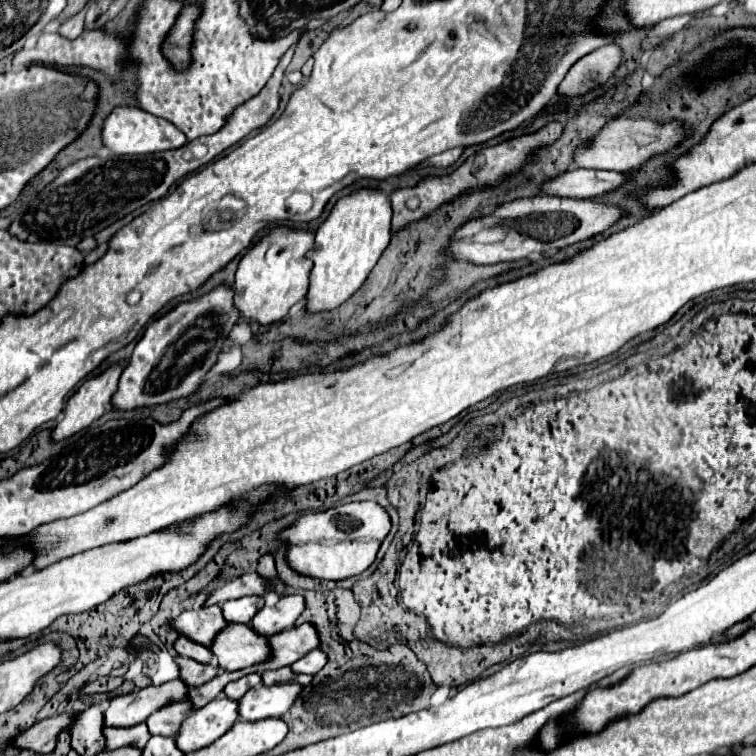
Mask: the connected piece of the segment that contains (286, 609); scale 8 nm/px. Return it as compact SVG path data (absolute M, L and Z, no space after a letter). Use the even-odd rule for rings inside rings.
M289 594L289 596L281 596L279 602L275 606L265 606L261 608L255 618L251 620L251 626L263 634L263 636L271 636L275 632L287 630L295 626L295 620L301 616L305 608L305 598L303 594Z

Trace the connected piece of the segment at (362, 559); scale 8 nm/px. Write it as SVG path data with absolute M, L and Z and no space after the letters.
M351 502L325 512L301 516L291 528L281 532L289 542L287 560L301 574L321 580L343 580L367 570L377 558L379 546L391 532L391 518L377 502Z

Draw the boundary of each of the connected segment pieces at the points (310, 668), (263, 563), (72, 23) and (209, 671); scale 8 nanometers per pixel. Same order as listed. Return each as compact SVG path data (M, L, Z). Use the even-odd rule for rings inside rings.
M317 648L315 652L309 652L307 656L303 656L303 658L299 658L295 664L291 664L291 670L293 672L301 672L301 674L317 674L323 666L327 664L327 654L321 650L321 648Z
M267 552L259 558L259 566L257 566L257 572L265 578L275 578L277 576L277 570L275 570L275 554L273 552Z
M81 10L79 14L75 14L67 22L63 22L57 32L67 38L77 38L83 32L83 18L85 18L85 10Z
M175 656L175 662L179 664L181 678L189 686L201 686L219 674L217 664L195 664L195 660L187 660L185 656Z

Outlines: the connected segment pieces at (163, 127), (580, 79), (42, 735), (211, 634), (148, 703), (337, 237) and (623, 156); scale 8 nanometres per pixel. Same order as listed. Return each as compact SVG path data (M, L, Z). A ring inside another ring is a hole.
M133 106L113 108L113 112L103 122L101 140L103 140L103 146L107 146L113 154L151 154L151 152L181 148L187 142L185 134L175 124Z
M607 44L577 60L565 80L559 84L559 94L585 94L589 88L605 82L621 62L621 48Z
M75 710L45 718L41 722L33 724L29 730L25 730L21 736L17 736L15 746L25 748L25 750L35 750L37 754L53 752L55 742L57 742L57 734L61 730L69 730L71 720L75 720Z
M219 604L213 606L199 606L193 610L183 612L179 618L171 622L177 632L189 636L191 640L211 646L211 640L225 628L229 626L227 620L223 620L223 610Z
M175 678L159 686L149 684L125 696L115 696L105 712L105 726L133 726L145 722L147 716L163 708L163 704L171 704L175 700L187 702L187 690L187 684Z
M359 188L337 200L327 220L319 226L315 242L321 246L309 254L313 260L307 308L311 312L331 310L343 304L369 276L391 238L391 200L379 188Z
M631 118L609 120L589 142L583 142L575 148L575 166L625 172L643 164L649 156L675 146L679 140L683 140L683 136L685 130L681 122L657 124L653 120L631 120Z

